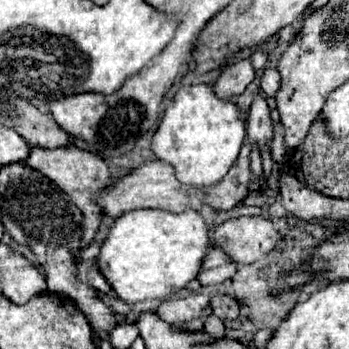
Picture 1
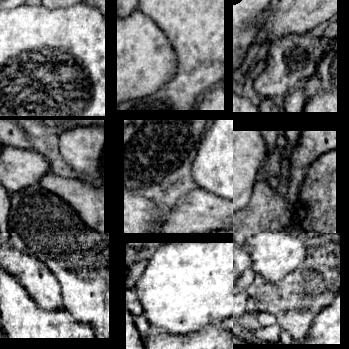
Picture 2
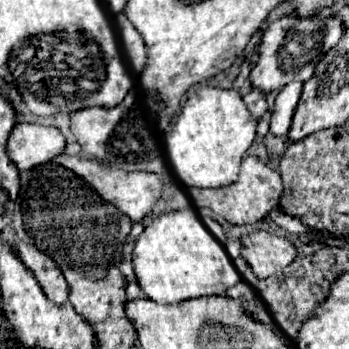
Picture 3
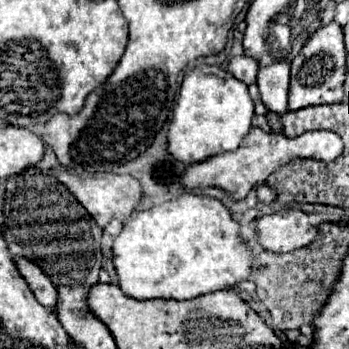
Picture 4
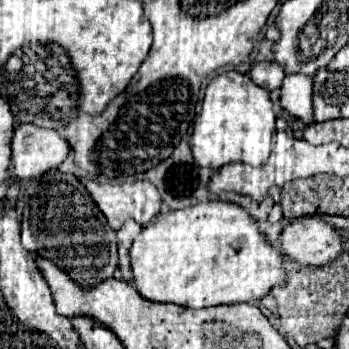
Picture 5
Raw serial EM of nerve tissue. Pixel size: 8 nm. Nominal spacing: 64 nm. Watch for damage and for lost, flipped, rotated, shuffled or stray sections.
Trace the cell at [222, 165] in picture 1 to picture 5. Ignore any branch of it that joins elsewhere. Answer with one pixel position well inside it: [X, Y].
[237, 119]

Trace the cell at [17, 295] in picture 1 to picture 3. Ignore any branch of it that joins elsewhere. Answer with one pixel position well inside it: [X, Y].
[50, 278]

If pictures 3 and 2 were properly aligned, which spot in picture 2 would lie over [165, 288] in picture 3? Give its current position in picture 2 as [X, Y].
[176, 317]

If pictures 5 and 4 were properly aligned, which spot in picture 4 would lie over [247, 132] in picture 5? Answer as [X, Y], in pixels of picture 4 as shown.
[226, 122]

